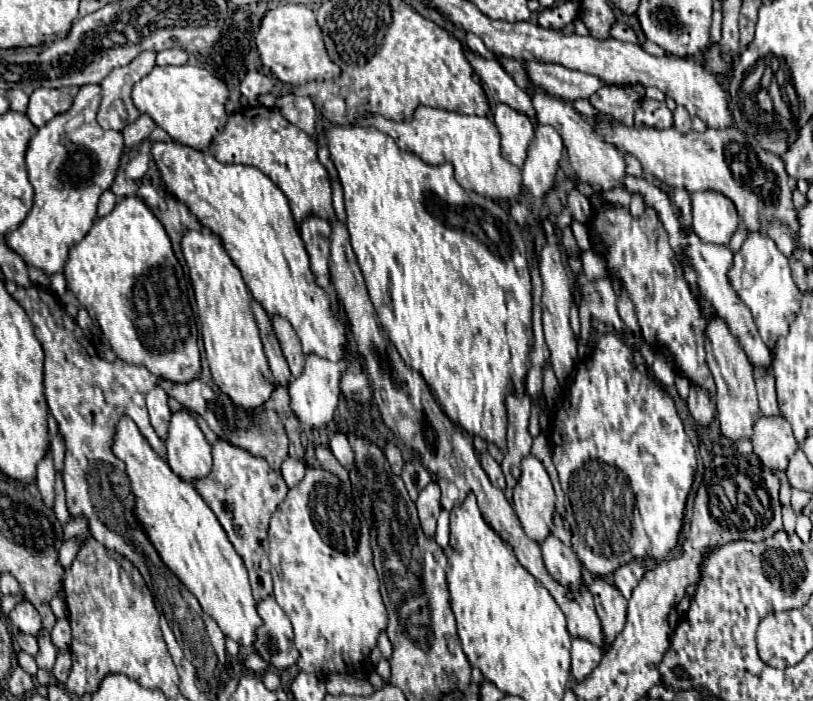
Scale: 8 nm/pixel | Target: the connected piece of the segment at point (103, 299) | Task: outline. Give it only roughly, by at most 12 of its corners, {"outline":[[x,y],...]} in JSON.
{"outline":[[121,198],[65,278],[117,358],[201,372],[163,224]]}

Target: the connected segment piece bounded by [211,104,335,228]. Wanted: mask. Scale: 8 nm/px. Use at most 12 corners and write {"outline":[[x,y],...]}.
{"outline":[[277,108],[233,112],[211,152],[265,172],[297,228],[335,218],[315,140]]}

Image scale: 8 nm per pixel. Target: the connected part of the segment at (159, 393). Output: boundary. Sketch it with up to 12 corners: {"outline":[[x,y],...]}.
{"outline":[[155,386],[147,394],[151,424],[161,440],[167,438],[171,412],[167,392]]}

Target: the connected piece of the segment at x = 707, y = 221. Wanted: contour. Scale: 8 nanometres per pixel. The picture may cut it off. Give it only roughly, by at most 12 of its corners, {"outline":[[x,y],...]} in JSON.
{"outline":[[713,190],[691,194],[693,230],[729,244],[735,204]]}

